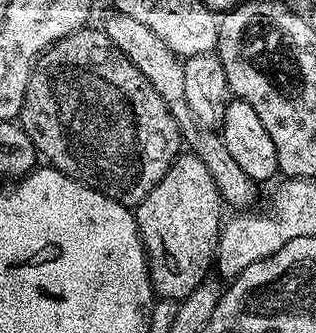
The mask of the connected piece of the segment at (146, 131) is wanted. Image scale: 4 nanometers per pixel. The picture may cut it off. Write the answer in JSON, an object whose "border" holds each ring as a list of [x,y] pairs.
{"border":[[[84,27],[73,31],[69,35],[65,35],[65,39],[61,39],[55,45],[50,45],[39,57],[35,63],[35,70],[31,72],[29,79],[29,87],[25,91],[25,99],[23,106],[17,118],[18,124],[29,135],[29,139],[35,145],[36,154],[43,157],[48,166],[53,169],[60,169],[67,176],[72,177],[74,181],[81,181],[90,189],[101,191],[107,197],[112,197],[115,201],[120,201],[122,205],[128,207],[137,207],[145,199],[145,195],[149,195],[149,191],[153,191],[153,187],[157,187],[157,183],[161,183],[161,179],[169,167],[175,162],[175,158],[181,153],[181,134],[179,125],[175,122],[173,115],[163,97],[157,93],[151,86],[149,79],[141,73],[141,71],[130,61],[119,48],[111,43],[106,32],[102,28],[91,29],[92,27]]]}

